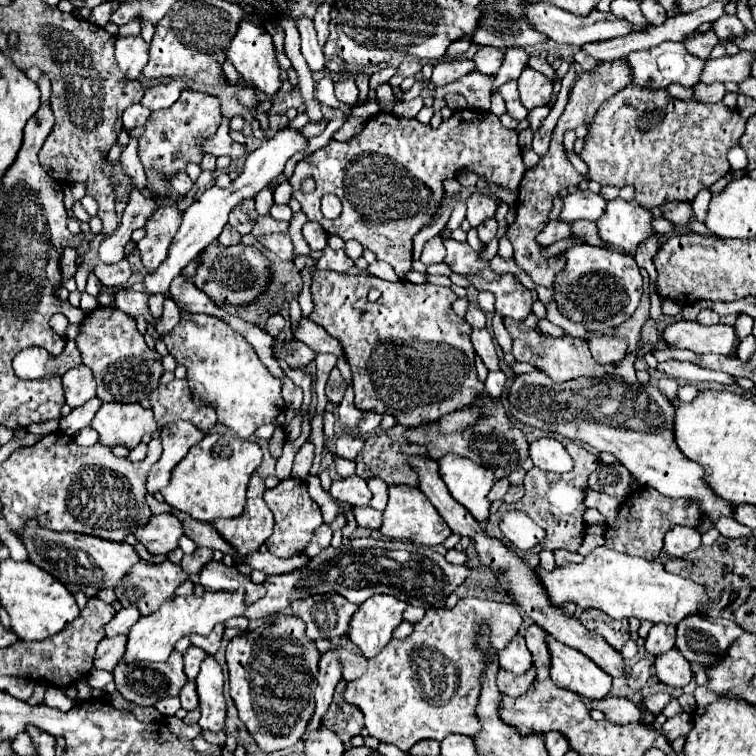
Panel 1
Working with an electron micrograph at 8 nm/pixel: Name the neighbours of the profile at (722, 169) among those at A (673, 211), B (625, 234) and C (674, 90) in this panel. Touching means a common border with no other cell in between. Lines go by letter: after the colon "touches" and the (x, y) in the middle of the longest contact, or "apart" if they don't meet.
A: touches (674, 201)
B: touches (641, 206)
C: touches (676, 97)

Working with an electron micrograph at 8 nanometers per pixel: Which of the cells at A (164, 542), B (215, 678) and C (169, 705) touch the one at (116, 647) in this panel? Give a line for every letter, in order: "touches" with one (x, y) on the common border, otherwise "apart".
A: apart
B: apart
C: apart

